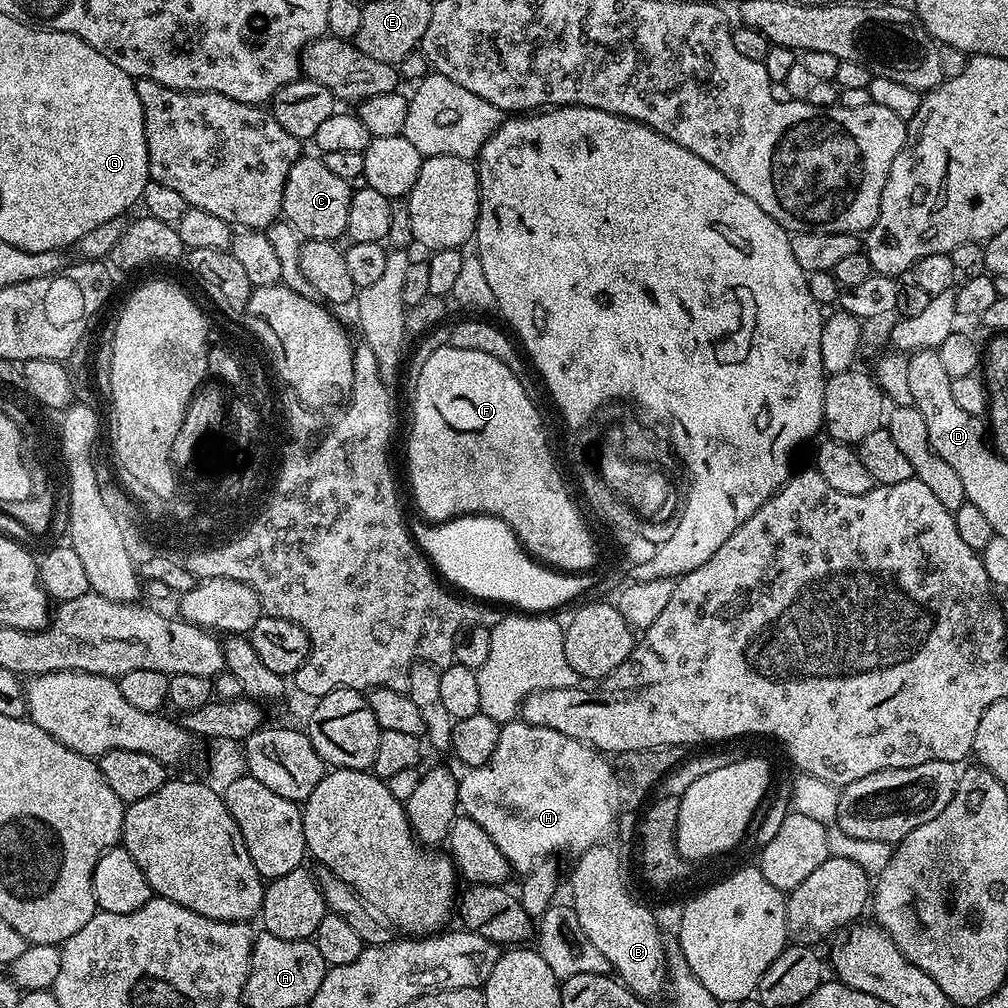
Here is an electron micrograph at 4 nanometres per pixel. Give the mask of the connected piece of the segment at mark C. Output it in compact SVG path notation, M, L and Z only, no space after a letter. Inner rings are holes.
M301 155L286 174L283 219L295 226L304 240L339 241L346 233L346 218L350 215L350 198L354 188L349 181L337 178L324 165L319 155Z

